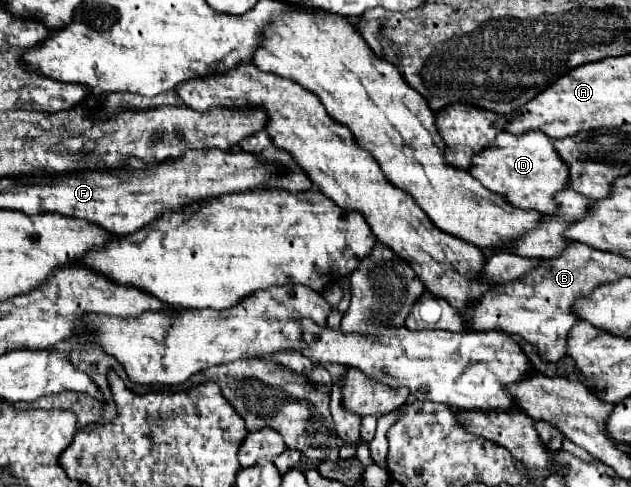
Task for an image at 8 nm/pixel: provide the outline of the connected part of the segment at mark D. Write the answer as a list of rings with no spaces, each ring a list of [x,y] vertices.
[[[502,131],[486,149],[474,155],[470,175],[492,193],[502,195],[516,209],[552,215],[558,209],[554,195],[566,187],[568,167],[562,163],[560,155],[554,153],[552,139],[540,131],[526,131],[522,135]]]

